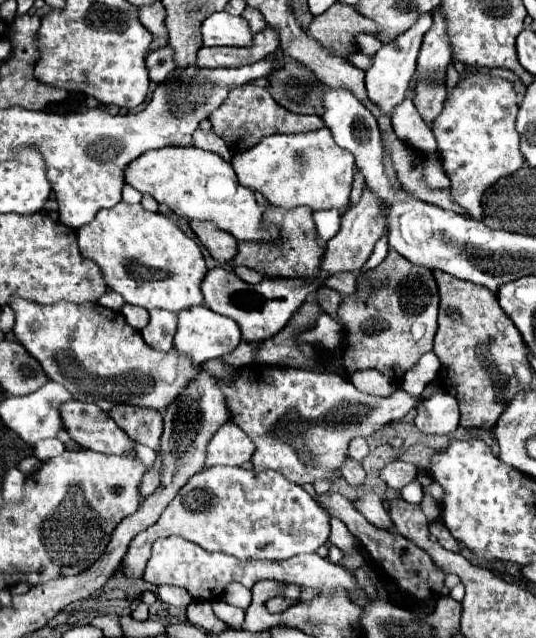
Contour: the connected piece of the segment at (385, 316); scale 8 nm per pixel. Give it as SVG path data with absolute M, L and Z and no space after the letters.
M392 248L378 268L364 272L364 280L372 282L370 296L346 296L338 308L338 318L346 324L344 350L340 360L336 360L338 372L350 376L356 370L372 368L388 376L392 382L400 382L402 376L416 366L420 356L432 350L432 340L438 328L436 280L432 270L408 262Z

